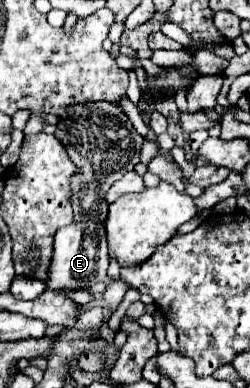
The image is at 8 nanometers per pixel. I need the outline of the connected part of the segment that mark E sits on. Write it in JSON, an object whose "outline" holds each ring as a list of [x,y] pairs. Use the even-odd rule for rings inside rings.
{"outline":[[[86,103],[82,107],[70,107],[68,115],[56,125],[56,137],[66,145],[66,151],[80,173],[72,177],[74,223],[56,231],[46,287],[52,291],[90,289],[98,281],[108,279],[108,245],[104,231],[108,203],[104,203],[104,195],[126,171],[132,171],[140,163],[140,147],[144,139],[116,103]]]}

